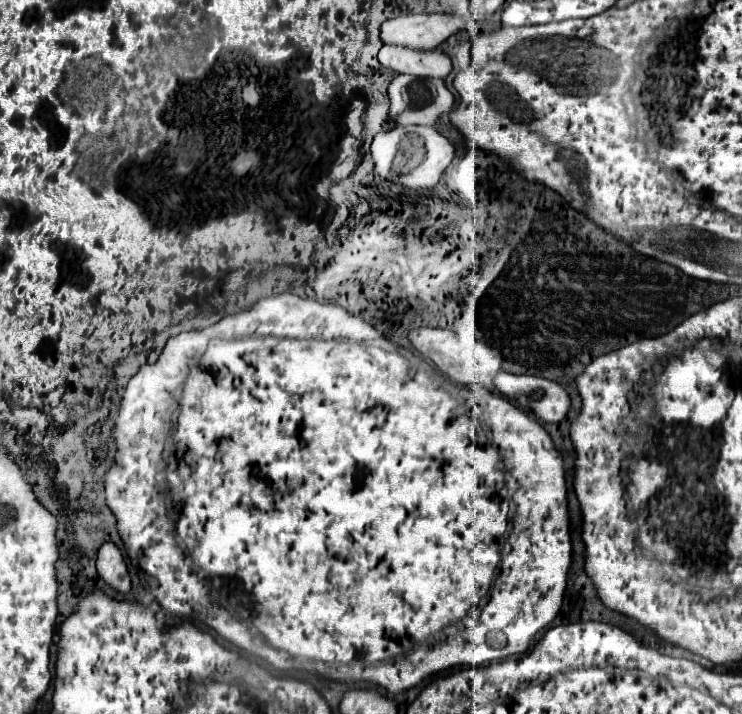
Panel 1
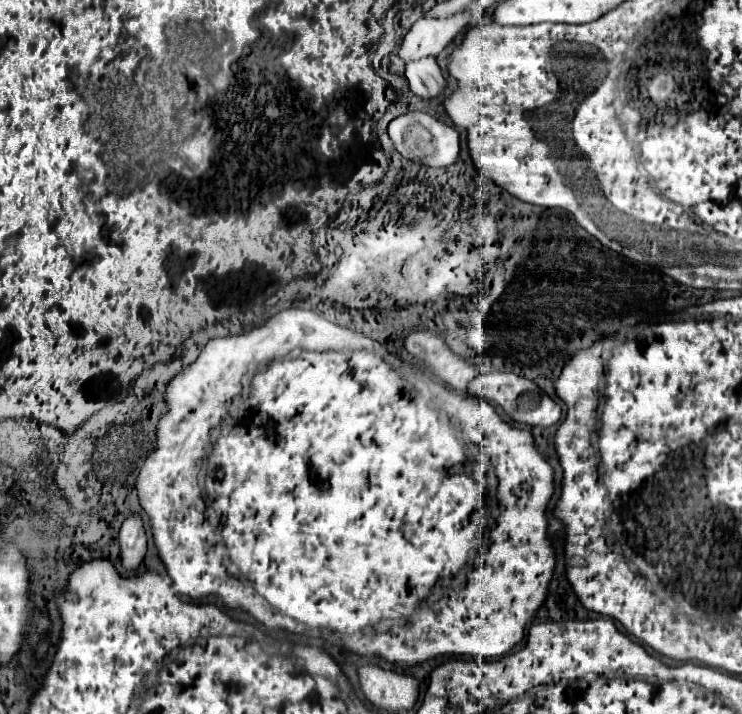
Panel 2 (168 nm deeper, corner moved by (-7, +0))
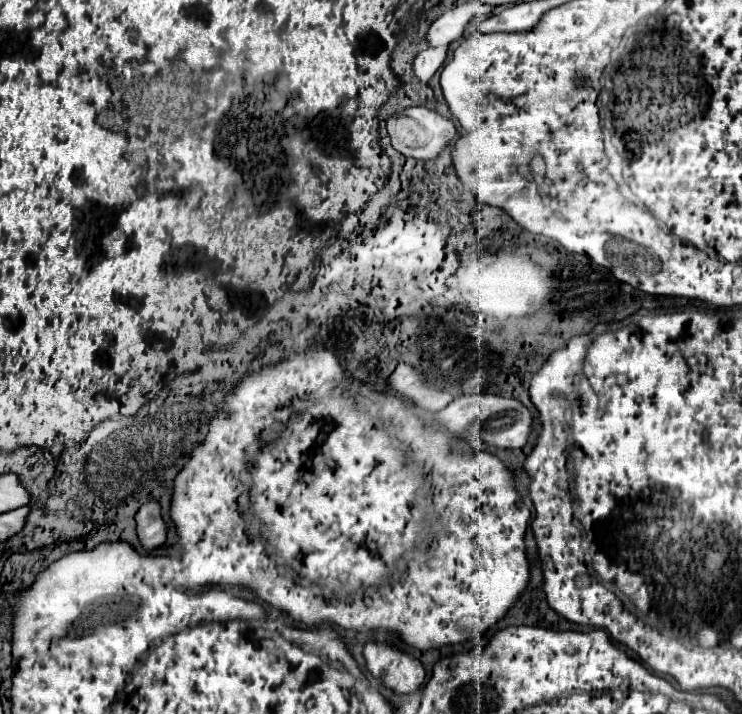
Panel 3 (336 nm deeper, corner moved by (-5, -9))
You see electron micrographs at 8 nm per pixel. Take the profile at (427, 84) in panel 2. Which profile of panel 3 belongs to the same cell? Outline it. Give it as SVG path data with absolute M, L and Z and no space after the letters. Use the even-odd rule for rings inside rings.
M427 47L415 57L415 75L419 81L429 81L433 73L445 63L449 47Z

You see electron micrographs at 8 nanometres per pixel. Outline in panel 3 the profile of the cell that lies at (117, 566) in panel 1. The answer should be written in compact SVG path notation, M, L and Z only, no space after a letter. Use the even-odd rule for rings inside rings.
M159 501L145 503L137 513L137 535L145 549L155 549L165 543L167 539L167 523L161 517Z

